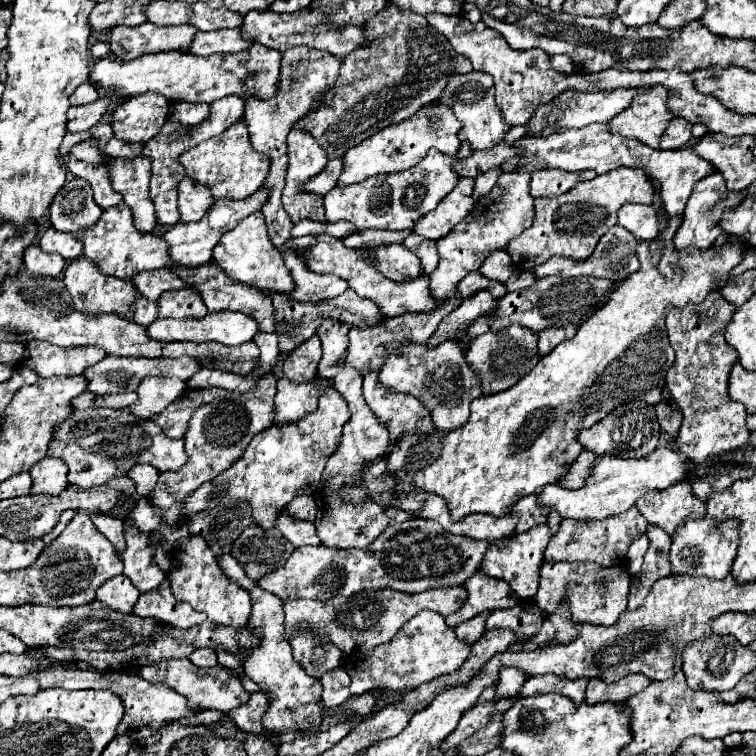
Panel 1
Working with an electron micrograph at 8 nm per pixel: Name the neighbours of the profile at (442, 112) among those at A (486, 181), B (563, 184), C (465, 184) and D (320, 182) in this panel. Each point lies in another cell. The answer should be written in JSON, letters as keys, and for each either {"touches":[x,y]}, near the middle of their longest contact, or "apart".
{"A":"apart","B":"apart","C":"apart","D":{"touches":[341,172]}}

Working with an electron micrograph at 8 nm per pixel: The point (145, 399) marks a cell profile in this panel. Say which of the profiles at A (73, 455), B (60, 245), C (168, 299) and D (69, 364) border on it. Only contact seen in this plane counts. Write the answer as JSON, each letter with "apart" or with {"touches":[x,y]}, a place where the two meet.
{"A":{"touches":[137,416]},"B":"apart","C":"apart","D":"apart"}

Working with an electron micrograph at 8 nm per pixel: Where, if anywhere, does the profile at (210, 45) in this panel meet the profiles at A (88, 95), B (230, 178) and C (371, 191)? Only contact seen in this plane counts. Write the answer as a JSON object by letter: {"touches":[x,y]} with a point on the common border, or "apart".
{"A":"apart","B":"apart","C":"apart"}

